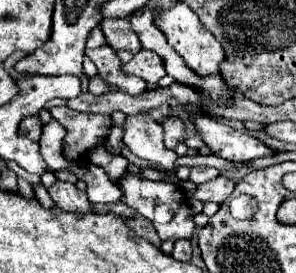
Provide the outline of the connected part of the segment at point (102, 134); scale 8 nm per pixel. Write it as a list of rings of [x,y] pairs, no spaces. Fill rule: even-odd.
[[[58,106],[50,112],[68,130],[62,152],[70,160],[84,160],[88,150],[106,142],[112,128],[112,118],[108,114],[86,114],[68,106]]]

